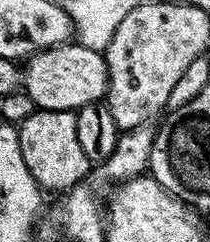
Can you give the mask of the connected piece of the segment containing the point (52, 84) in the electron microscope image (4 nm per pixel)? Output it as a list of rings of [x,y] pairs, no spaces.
[[[79,44],[55,46],[49,50],[41,50],[39,54],[33,54],[27,59],[22,70],[22,89],[30,96],[30,100],[34,100],[34,104],[39,109],[78,111],[83,106],[99,103],[107,95],[108,65],[101,51],[91,50]]]

